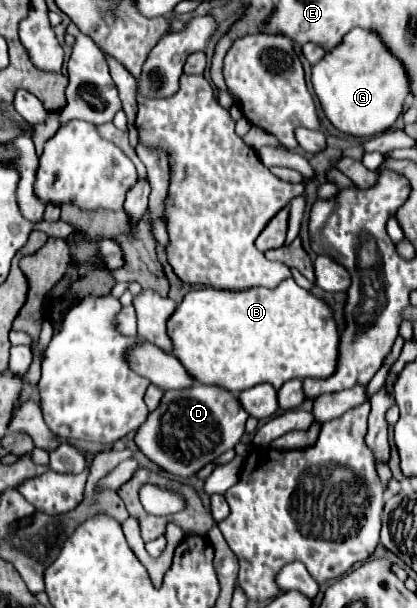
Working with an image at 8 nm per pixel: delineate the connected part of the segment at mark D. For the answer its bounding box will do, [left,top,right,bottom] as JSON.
[134,383,248,479]

